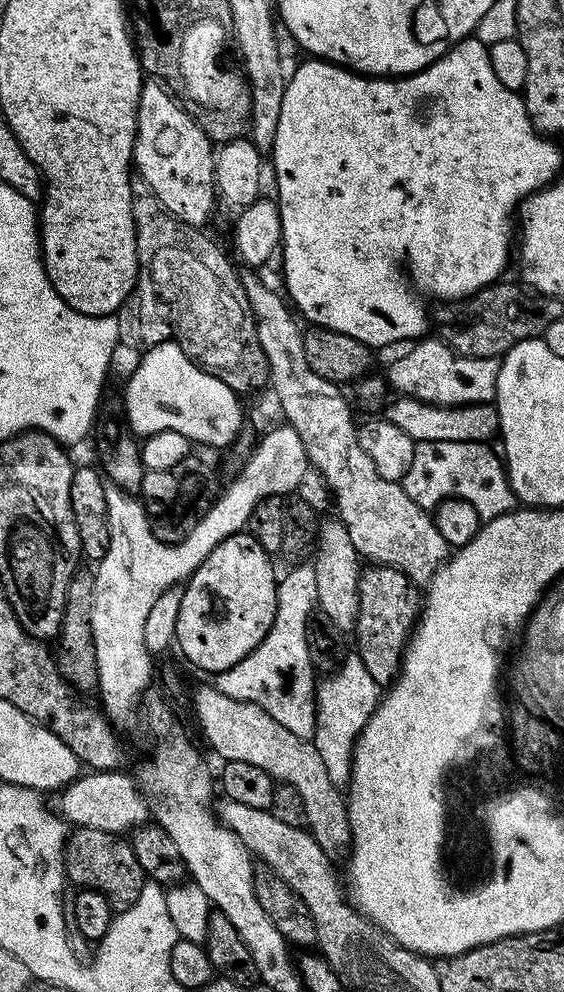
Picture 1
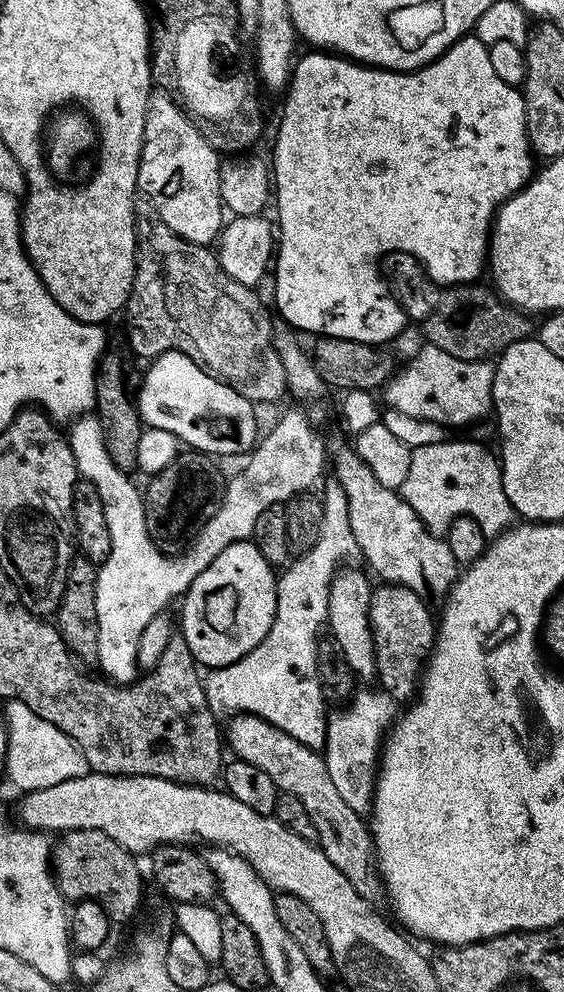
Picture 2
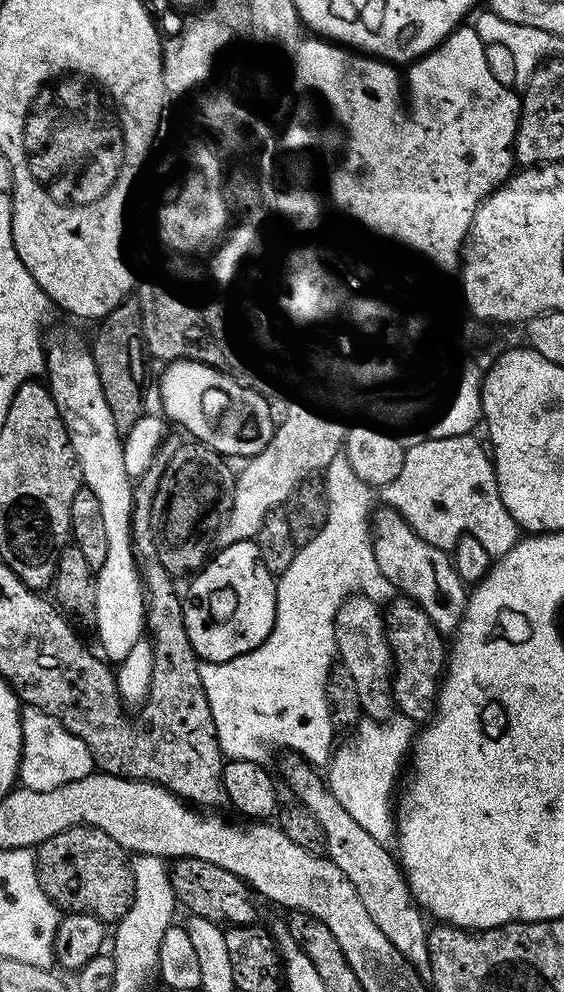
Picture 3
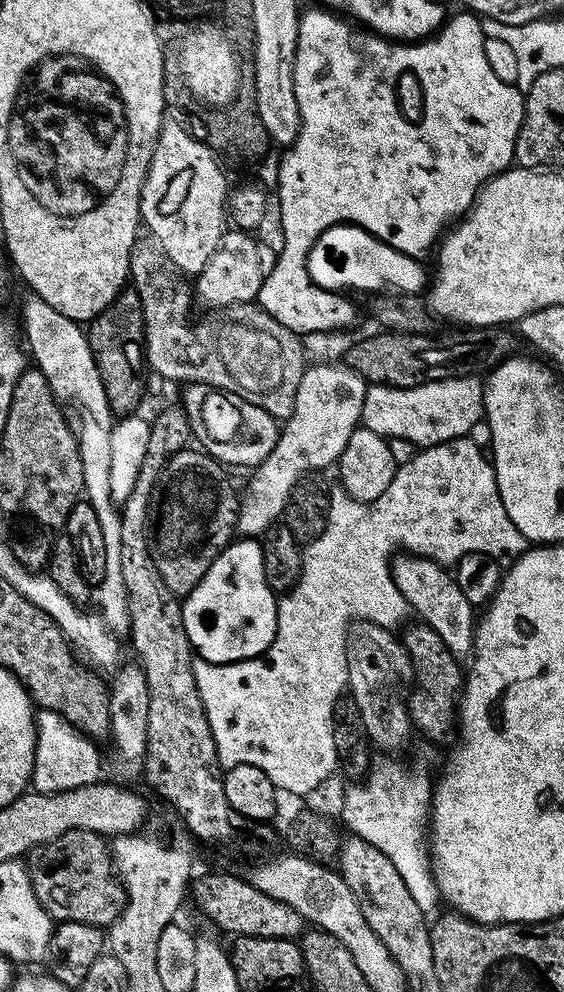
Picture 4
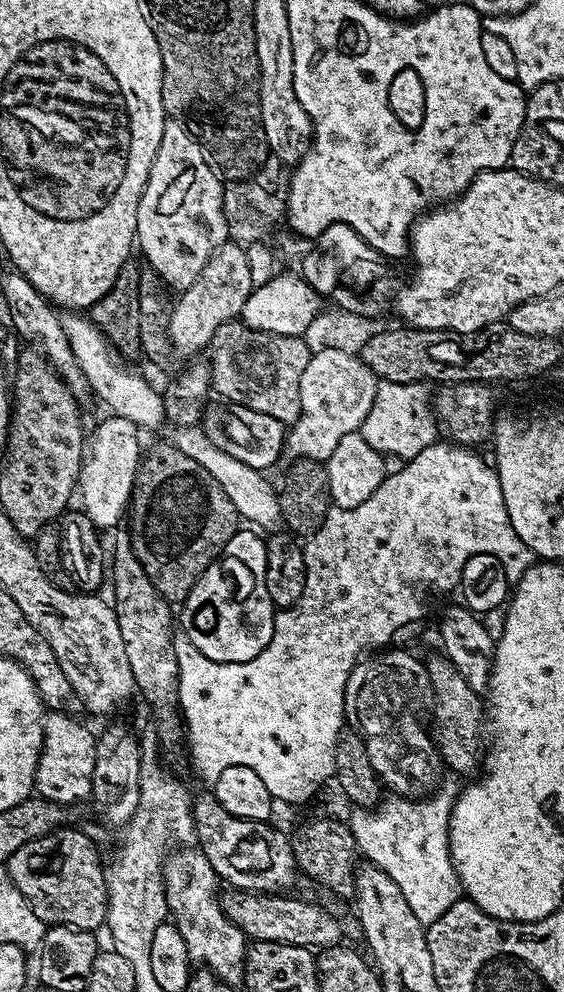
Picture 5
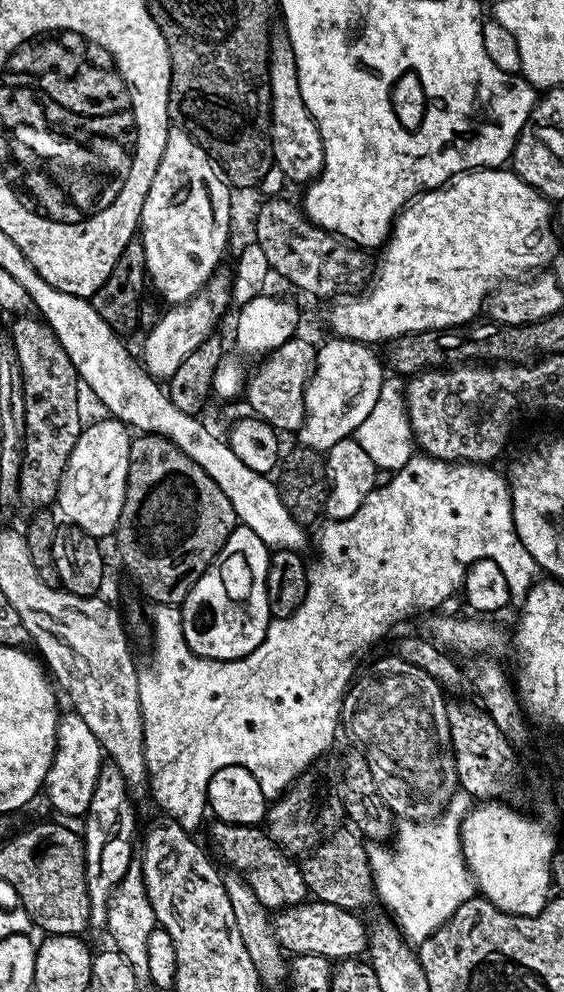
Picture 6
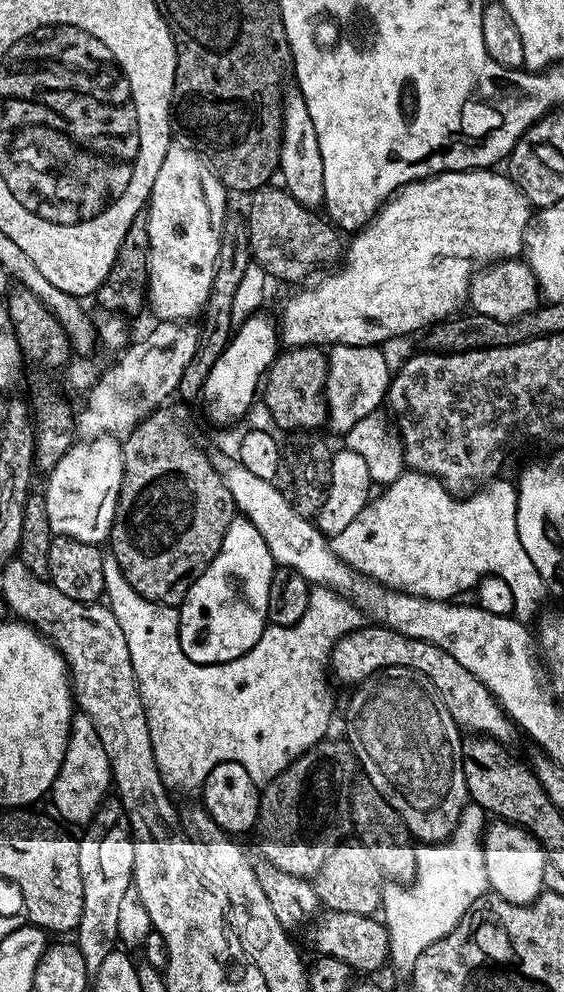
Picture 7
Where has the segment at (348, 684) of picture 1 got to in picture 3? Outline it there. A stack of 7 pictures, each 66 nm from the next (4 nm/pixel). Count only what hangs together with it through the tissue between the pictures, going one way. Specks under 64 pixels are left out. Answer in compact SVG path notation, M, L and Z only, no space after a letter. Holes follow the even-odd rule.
M397 715L391 722L364 718L355 725L353 732L356 733L341 748L339 745L333 751L332 758L326 765L326 783L334 798L342 802L342 807L368 833L374 834L374 838L378 838L380 844L387 845L388 839L393 839L396 834L392 795L396 792L400 767L403 764L405 767L406 757L414 744L414 724L402 715Z

